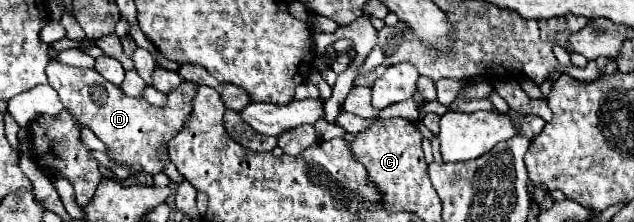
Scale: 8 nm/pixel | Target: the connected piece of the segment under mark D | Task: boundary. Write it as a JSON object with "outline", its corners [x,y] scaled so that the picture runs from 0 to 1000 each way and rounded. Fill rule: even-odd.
{"outline":[[[82,266],[73,302],[76,383],[88,401],[101,491],[107,491],[126,563],[136,563],[170,662],[170,707],[183,743],[218,743],[224,770],[246,788],[259,761],[256,698],[265,698],[265,635],[281,608],[300,509],[312,383],[287,365],[274,410],[262,419],[259,482],[237,473],[230,446],[202,437],[189,392],[174,383],[151,311],[104,302]]]}

